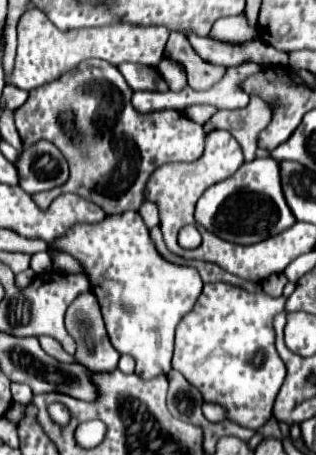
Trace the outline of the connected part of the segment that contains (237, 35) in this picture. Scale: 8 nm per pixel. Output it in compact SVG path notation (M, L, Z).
M226 16L220 18L214 26L210 36L222 42L244 42L244 40L253 40L257 35L257 29L248 26L246 16Z

